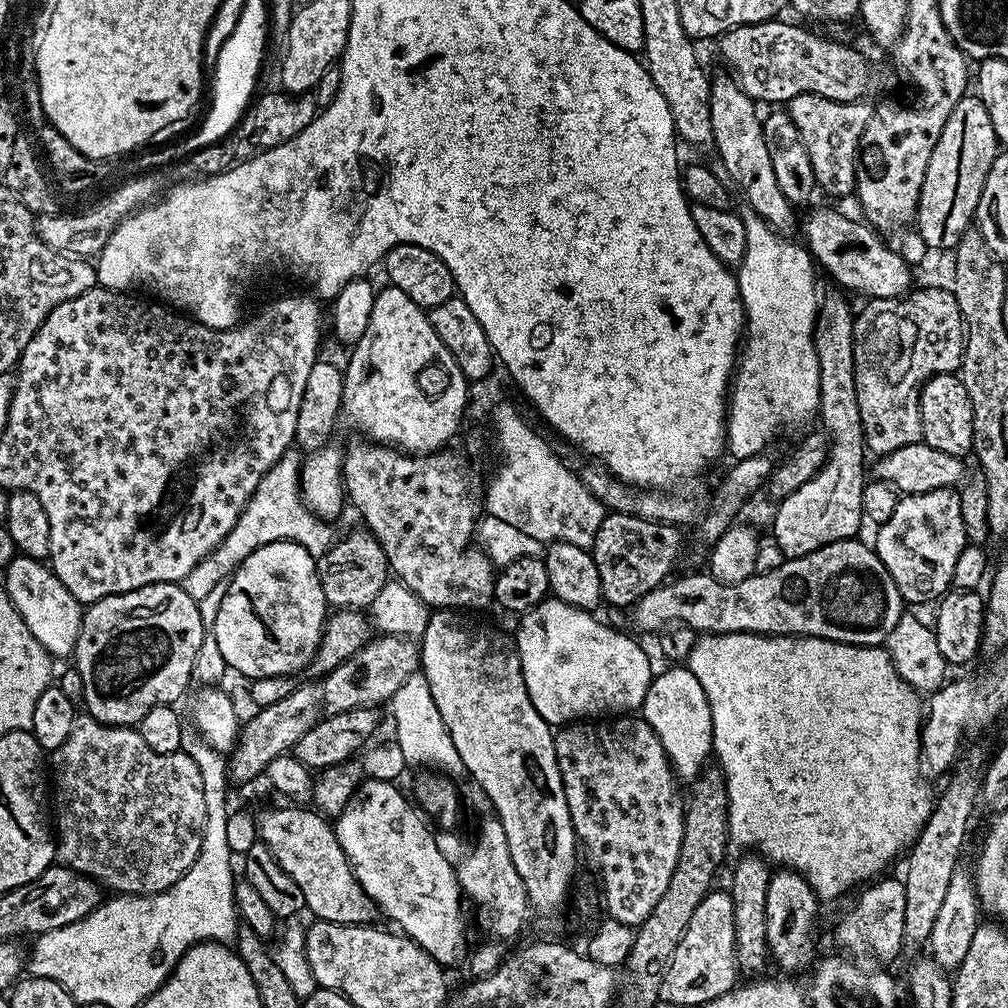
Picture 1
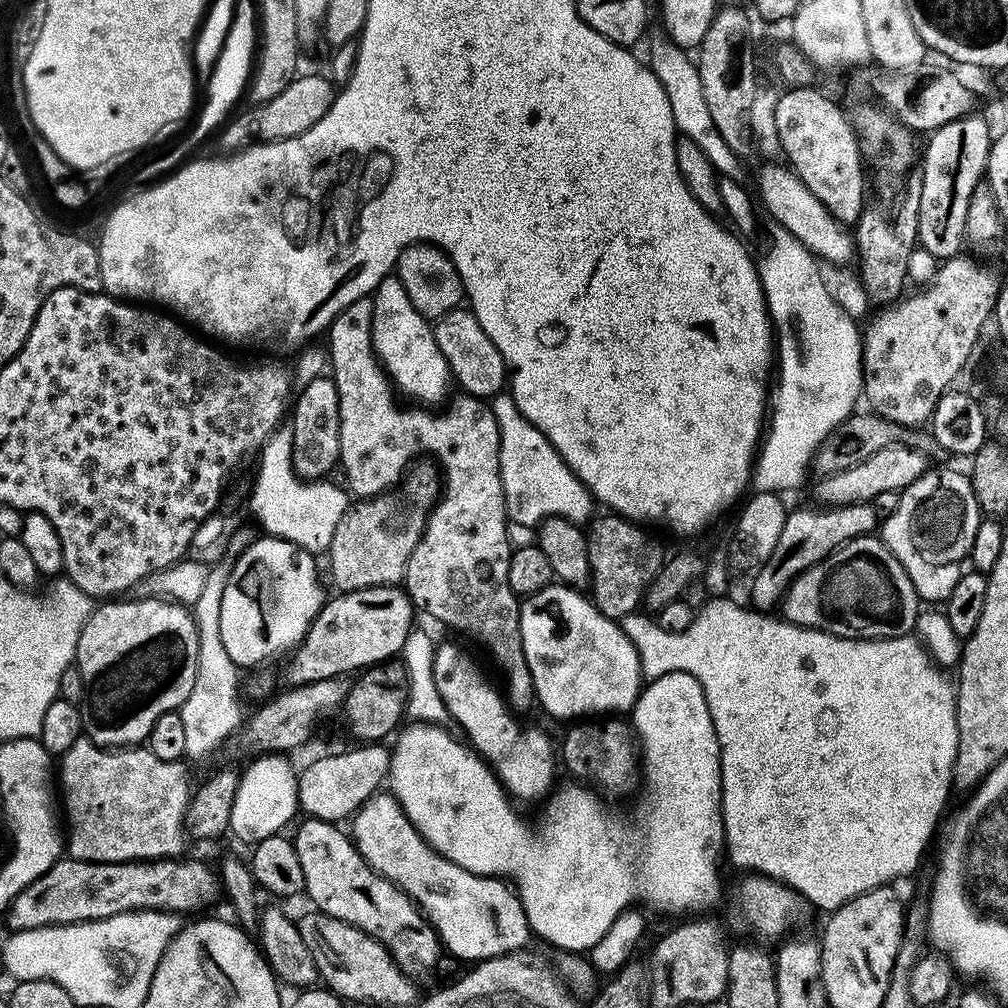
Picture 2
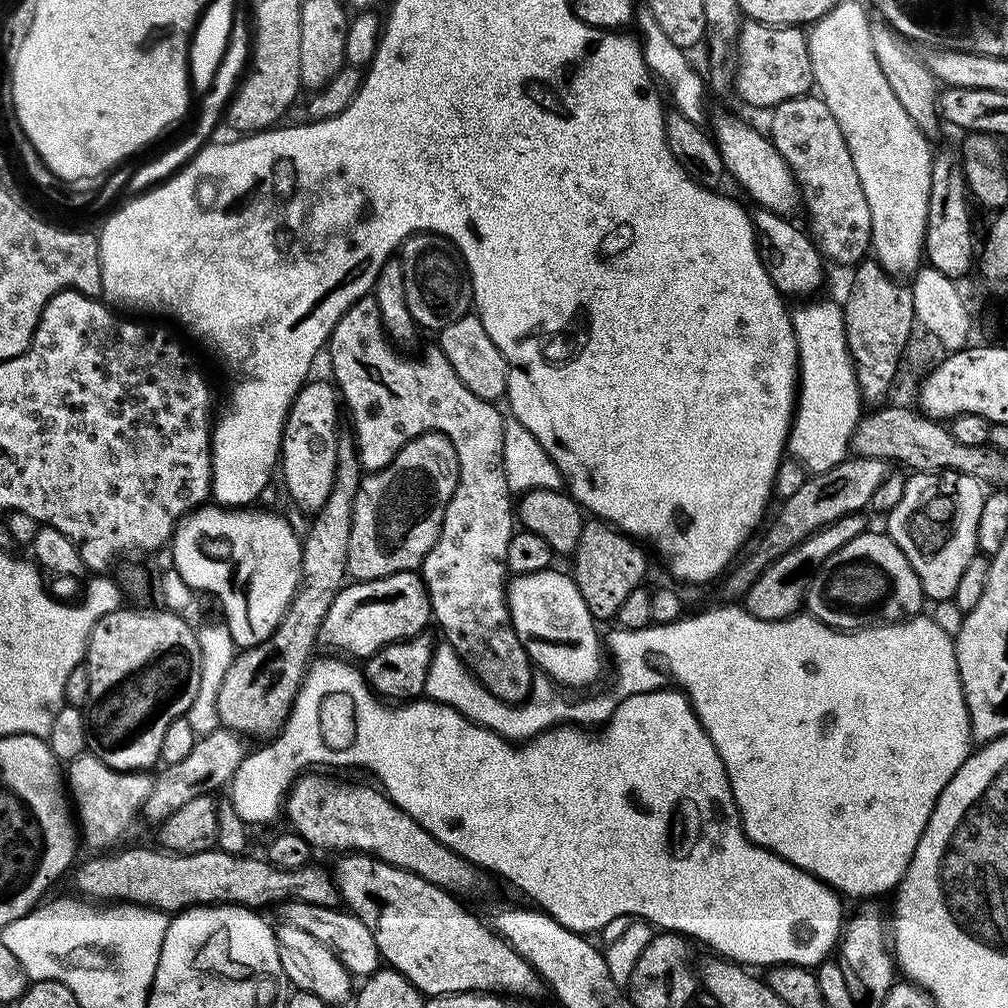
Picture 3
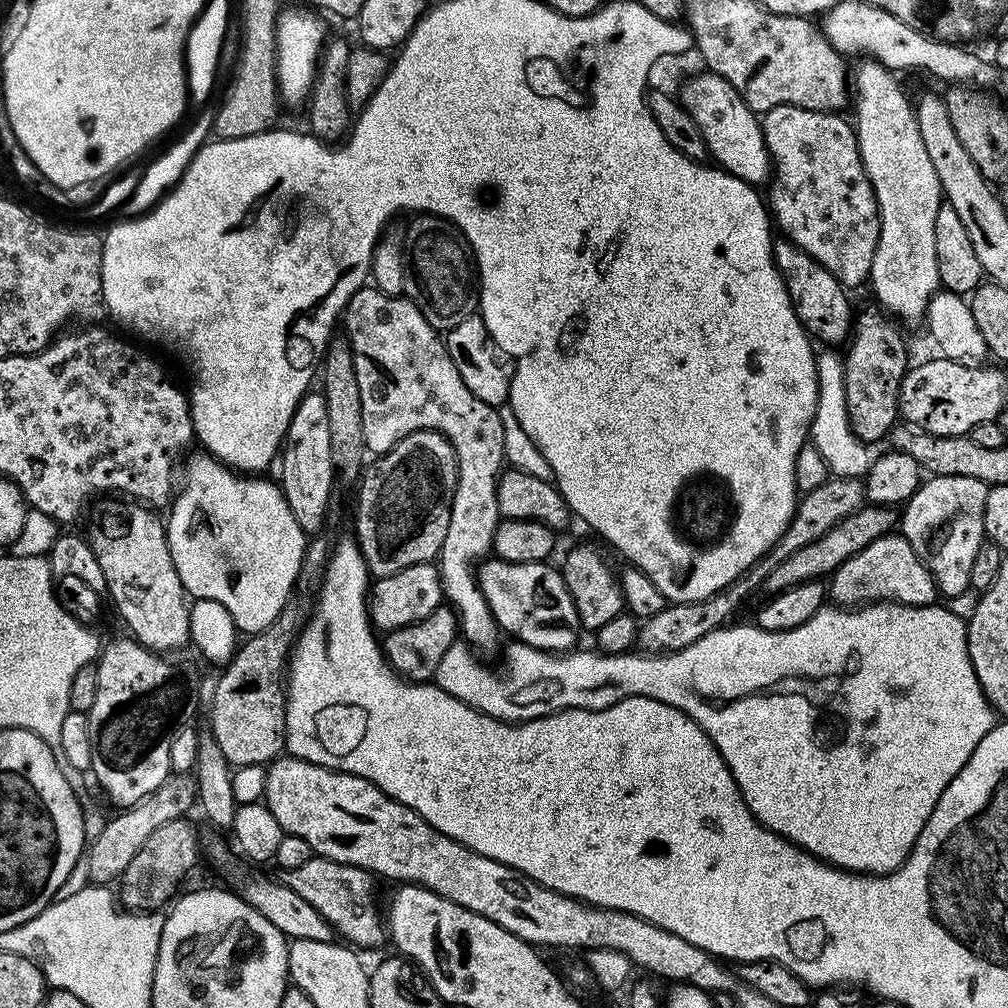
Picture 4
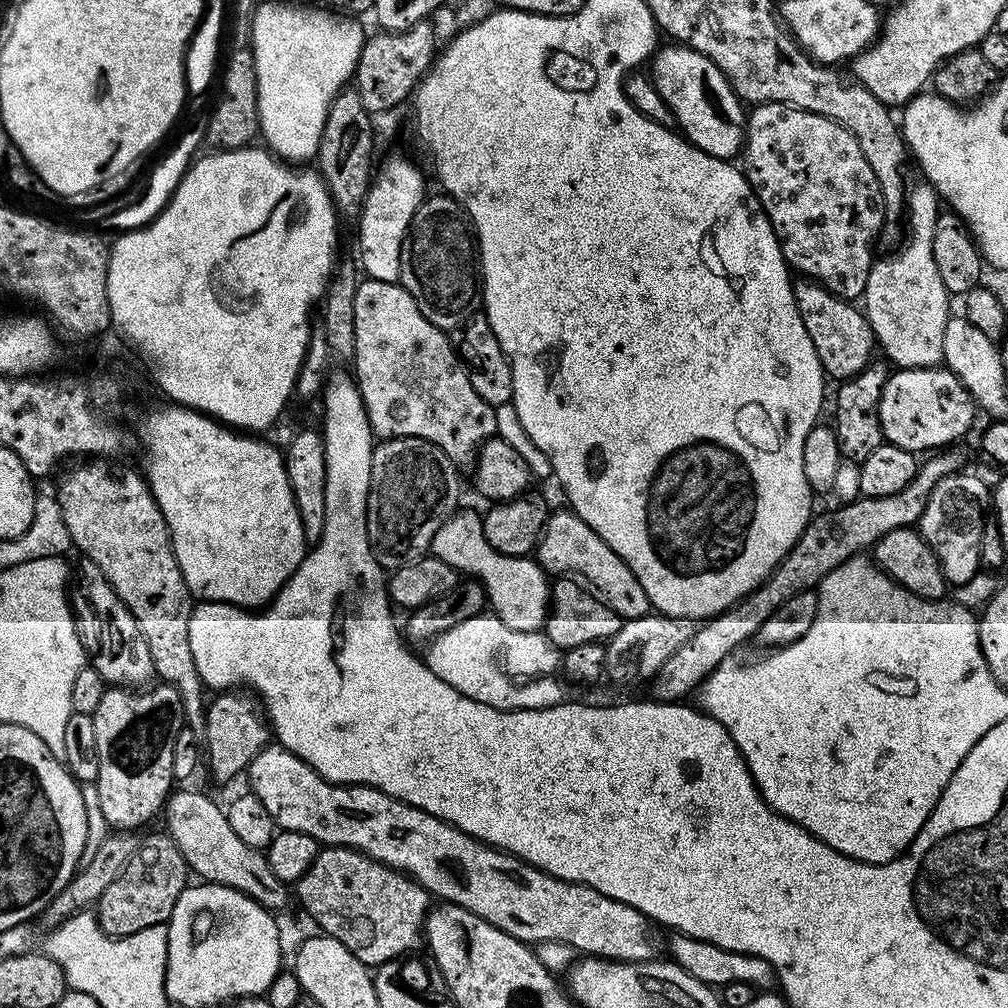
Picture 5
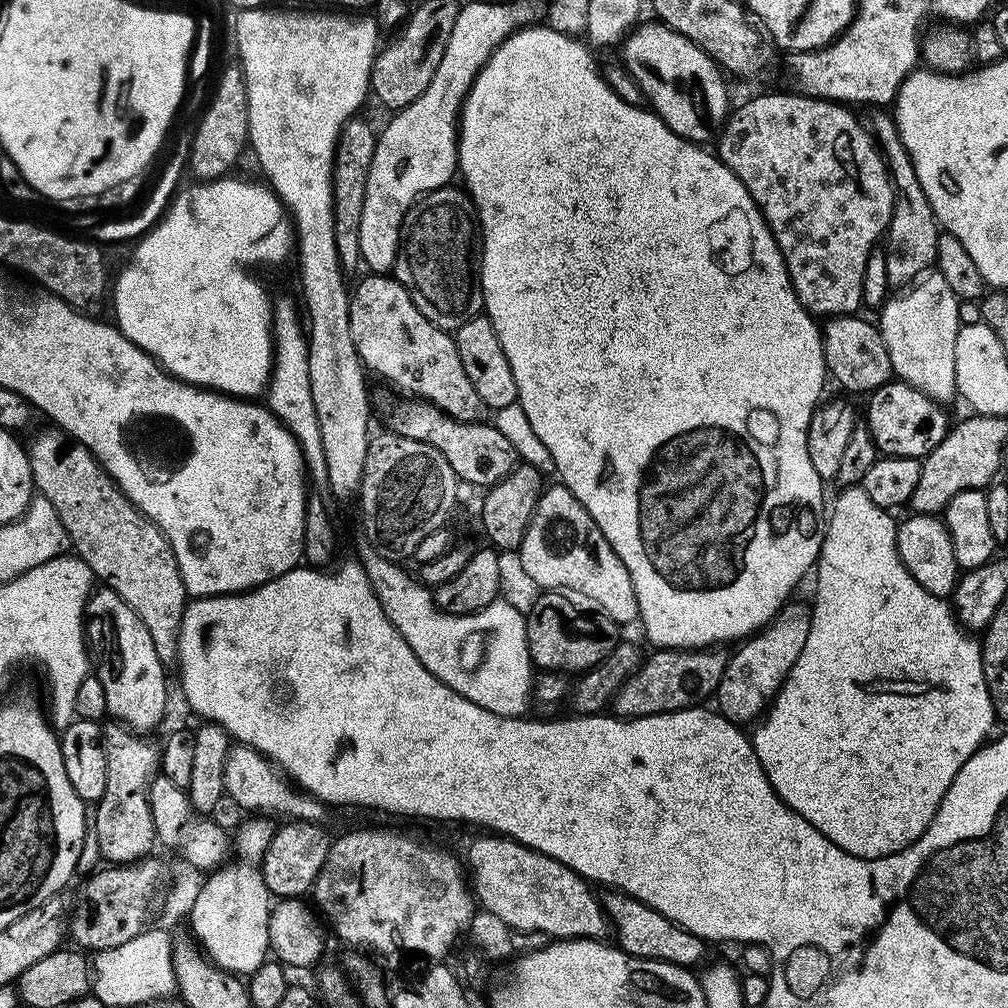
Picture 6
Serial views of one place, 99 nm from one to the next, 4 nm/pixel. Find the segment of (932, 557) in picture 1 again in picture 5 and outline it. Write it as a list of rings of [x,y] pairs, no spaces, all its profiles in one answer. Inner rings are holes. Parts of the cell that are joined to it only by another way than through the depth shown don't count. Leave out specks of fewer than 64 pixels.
[[[964,475],[948,476],[934,488],[918,525],[920,537],[934,550],[945,581],[952,586],[970,582],[981,571],[980,539],[990,508],[990,488],[978,477]]]

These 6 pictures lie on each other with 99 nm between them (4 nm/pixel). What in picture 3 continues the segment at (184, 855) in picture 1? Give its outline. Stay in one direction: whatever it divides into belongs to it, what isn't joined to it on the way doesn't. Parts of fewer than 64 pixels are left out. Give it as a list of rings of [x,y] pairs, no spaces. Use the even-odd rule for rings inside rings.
[[[85,754],[67,761],[66,764],[66,788],[70,793],[71,803],[74,805],[74,816],[78,821],[78,832],[92,850],[112,850],[121,843],[120,839],[127,834],[135,822],[136,816],[141,815],[146,798],[152,789],[153,777],[144,772],[119,772],[106,762],[102,762],[97,756]]]

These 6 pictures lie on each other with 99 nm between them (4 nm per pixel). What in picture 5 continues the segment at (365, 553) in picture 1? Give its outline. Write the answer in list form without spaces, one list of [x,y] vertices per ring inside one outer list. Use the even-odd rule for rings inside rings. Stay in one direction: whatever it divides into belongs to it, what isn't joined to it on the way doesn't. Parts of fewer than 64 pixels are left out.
[[[417,436],[380,440],[373,447],[368,491],[368,533],[372,552],[381,568],[395,570],[429,555],[434,534],[438,534],[438,526],[449,520],[458,508],[456,472],[457,465],[453,464],[452,459],[438,445]]]

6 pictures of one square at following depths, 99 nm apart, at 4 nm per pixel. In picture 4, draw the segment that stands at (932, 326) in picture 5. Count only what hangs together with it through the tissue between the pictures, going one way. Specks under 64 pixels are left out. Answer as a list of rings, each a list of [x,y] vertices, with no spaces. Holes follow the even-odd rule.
[[[868,58],[863,61],[865,64],[860,69],[854,72],[854,108],[856,104],[856,120],[854,119],[854,127],[856,129],[856,145],[860,151],[860,157],[864,163],[864,169],[868,175],[868,181],[872,184],[872,189],[876,195],[876,205],[880,211],[880,237],[878,238],[878,246],[874,250],[874,266],[872,267],[872,275],[870,277],[870,289],[876,295],[875,303],[888,316],[895,318],[901,325],[916,324],[925,319],[927,314],[927,306],[940,288],[940,279],[938,278],[938,258],[934,254],[934,218],[938,218],[938,210],[942,203],[942,193],[938,176],[934,172],[933,163],[930,162],[930,157],[926,152],[926,145],[922,142],[922,136],[919,134],[919,126],[916,121],[916,113],[914,104],[911,100],[908,101],[904,97],[904,92],[900,89],[899,84],[892,76],[893,73],[885,68],[883,64]]]

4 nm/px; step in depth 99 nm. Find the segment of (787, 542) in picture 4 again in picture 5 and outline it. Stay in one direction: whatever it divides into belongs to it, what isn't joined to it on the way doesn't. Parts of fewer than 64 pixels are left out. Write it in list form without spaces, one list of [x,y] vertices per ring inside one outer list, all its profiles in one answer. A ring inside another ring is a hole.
[[[659,614],[624,620],[618,634],[606,644],[604,670],[607,679],[616,684],[640,684],[651,681],[666,666],[666,662],[696,633],[697,625],[690,620],[679,620]]]

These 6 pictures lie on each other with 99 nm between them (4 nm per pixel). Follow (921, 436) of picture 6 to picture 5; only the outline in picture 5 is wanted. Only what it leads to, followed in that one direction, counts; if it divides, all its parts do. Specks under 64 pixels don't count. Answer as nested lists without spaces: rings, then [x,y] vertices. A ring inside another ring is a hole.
[[[944,366],[893,371],[882,386],[881,401],[878,402],[878,418],[881,419],[881,434],[885,441],[917,454],[928,454],[955,445],[952,444],[955,440],[962,439],[971,430],[976,414],[978,415],[978,407],[971,394],[964,388],[963,382]]]

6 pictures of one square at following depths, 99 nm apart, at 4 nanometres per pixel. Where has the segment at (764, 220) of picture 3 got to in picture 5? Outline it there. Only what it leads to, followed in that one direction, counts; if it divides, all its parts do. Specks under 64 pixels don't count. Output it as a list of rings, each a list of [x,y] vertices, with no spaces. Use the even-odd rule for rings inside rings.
[[[807,278],[797,279],[792,289],[802,326],[806,326],[810,342],[814,342],[814,354],[818,354],[818,362],[831,379],[833,376],[836,382],[849,380],[874,360],[872,351],[878,348],[876,335],[872,333],[868,317],[855,303],[841,300],[815,280]]]

